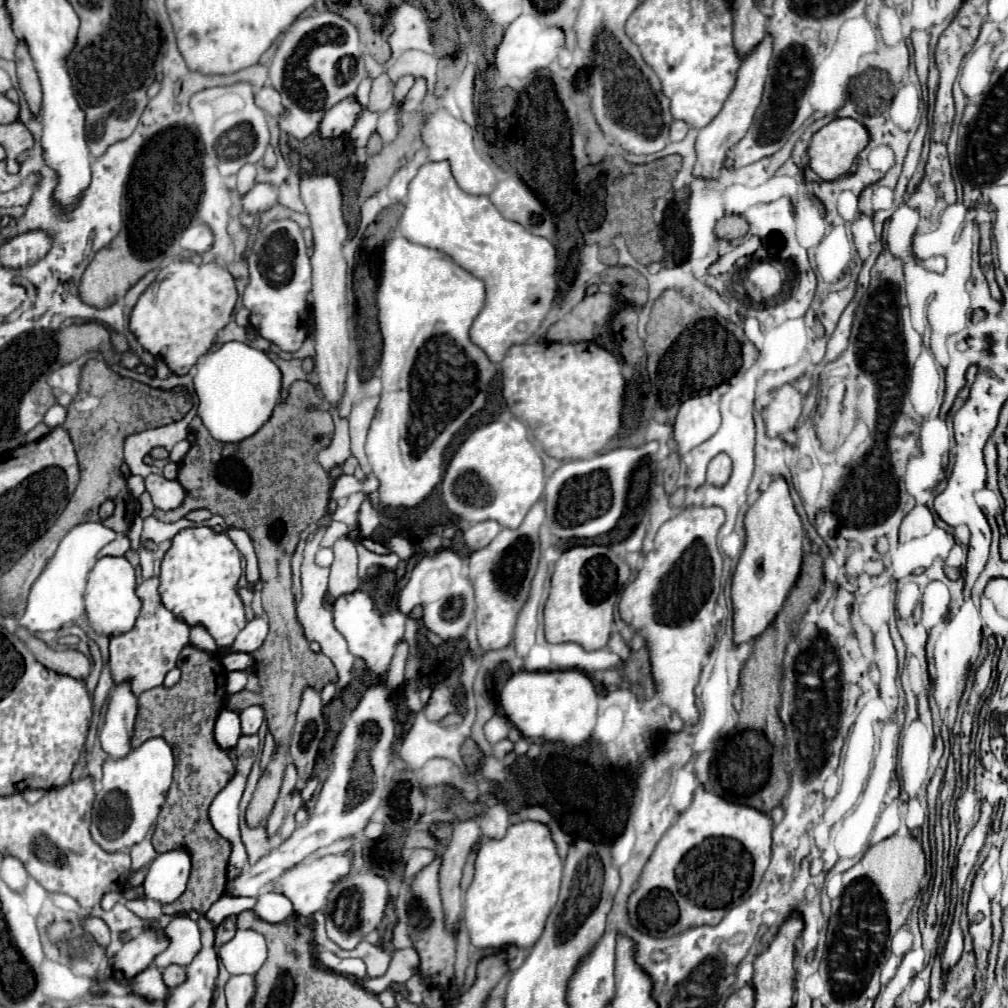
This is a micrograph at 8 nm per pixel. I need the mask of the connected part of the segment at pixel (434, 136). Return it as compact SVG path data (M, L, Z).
M435 108L427 116L427 124L421 128L421 138L429 150L431 162L447 160L451 164L451 174L455 176L455 182L459 184L459 188L463 188L463 192L467 192L471 196L487 196L493 192L493 188L497 184L495 170L475 150L473 130L469 124L453 118L445 108Z

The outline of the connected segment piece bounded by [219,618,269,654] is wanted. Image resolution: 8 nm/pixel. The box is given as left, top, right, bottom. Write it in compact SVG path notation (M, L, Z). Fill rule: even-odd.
M255 618L255 620L247 622L247 626L237 634L235 642L229 648L223 648L219 652L221 654L235 654L235 652L251 654L251 652L255 652L263 644L263 640L267 638L267 632L269 632L267 620Z

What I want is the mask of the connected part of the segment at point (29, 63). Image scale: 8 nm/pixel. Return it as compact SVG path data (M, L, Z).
M19 42L17 50L15 50L15 62L17 62L17 76L19 76L21 90L25 94L25 100L29 102L31 112L37 116L39 108L41 108L41 82L39 82L35 66L33 66L33 60L27 52L27 46L23 42Z

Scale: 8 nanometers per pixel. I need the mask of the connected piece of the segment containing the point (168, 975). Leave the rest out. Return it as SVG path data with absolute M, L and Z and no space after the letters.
M167 966L167 968L163 970L163 982L165 982L169 988L175 988L175 986L183 984L183 980L187 980L185 968L181 968L181 966Z

